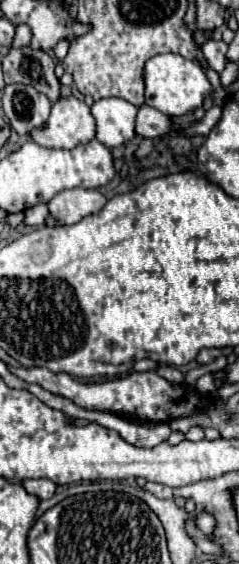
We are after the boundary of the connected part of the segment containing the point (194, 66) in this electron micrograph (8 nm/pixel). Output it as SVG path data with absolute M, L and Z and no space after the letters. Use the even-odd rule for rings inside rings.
M167 53L167 55L155 55L145 65L145 105L159 109L165 115L171 117L183 117L191 111L203 107L205 97L209 97L213 91L207 75L199 67L197 61L183 59L181 55Z

